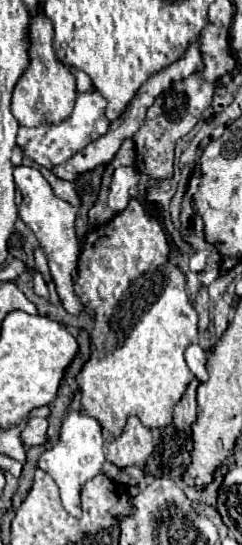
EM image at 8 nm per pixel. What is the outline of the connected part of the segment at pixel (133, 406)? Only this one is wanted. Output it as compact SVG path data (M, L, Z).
M136 197L130 199L128 207L120 213L114 215L114 219L110 219L106 225L94 229L92 233L86 235L86 241L84 241L84 247L82 247L82 253L80 253L80 259L78 259L78 279L74 283L74 291L76 295L80 297L80 301L90 307L94 311L94 331L92 331L92 343L94 343L94 351L90 355L90 359L86 361L86 365L82 367L82 371L76 375L76 381L80 385L80 391L82 391L82 403L84 403L84 413L86 415L92 415L96 417L106 435L120 435L122 429L124 429L124 423L130 415L136 415L146 427L150 429L162 429L166 425L172 423L172 409L174 405L180 401L180 397L184 395L188 383L194 379L192 371L188 369L186 361L184 361L184 351L188 345L194 345L200 341L200 333L198 333L198 313L194 309L194 305L190 303L188 295L186 295L186 275L184 271L170 263L170 253L172 253L172 245L158 221L156 215L150 215L150 211L144 207L144 203L140 203Z

